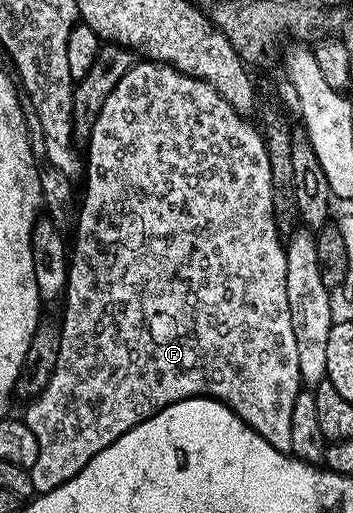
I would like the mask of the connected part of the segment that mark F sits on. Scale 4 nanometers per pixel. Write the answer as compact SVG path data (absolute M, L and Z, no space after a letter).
M135 61L134 65L126 71L124 80L120 80L120 84L116 84L116 88L112 88L108 100L104 100L104 108L100 108L100 116L96 116L96 124L88 139L90 151L87 154L85 151L84 154L86 195L83 196L82 202L80 198L80 209L76 214L76 229L73 231L73 234L75 233L74 242L72 238L72 253L69 255L70 275L66 281L64 295L66 311L63 312L62 318L60 317L62 335L60 336L60 352L56 356L56 368L46 387L32 399L27 405L30 407L27 408L26 414L24 413L24 421L28 424L28 428L32 428L32 436L36 436L36 444L38 445L36 464L32 464L29 471L35 495L52 492L52 488L64 484L69 478L80 473L88 464L88 460L92 460L92 456L96 456L96 452L111 446L121 434L128 432L145 418L150 418L156 412L160 412L168 404L176 404L185 398L215 398L217 402L223 402L224 405L229 406L232 412L236 412L236 416L240 416L240 420L244 420L244 424L248 424L257 434L264 436L264 440L268 440L268 444L272 444L272 448L283 452L289 451L292 444L292 404L296 402L298 391L303 389L304 383L300 376L300 364L296 360L296 336L292 336L292 312L288 304L288 284L286 283L286 247L283 235L278 232L272 208L272 168L266 151L266 140L262 137L259 127L255 123L253 126L250 121L249 117L238 114L236 108L232 108L232 104L228 104L228 100L224 100L224 96L220 96L220 92L216 92L216 88L212 88L204 80L188 76L164 62Z

